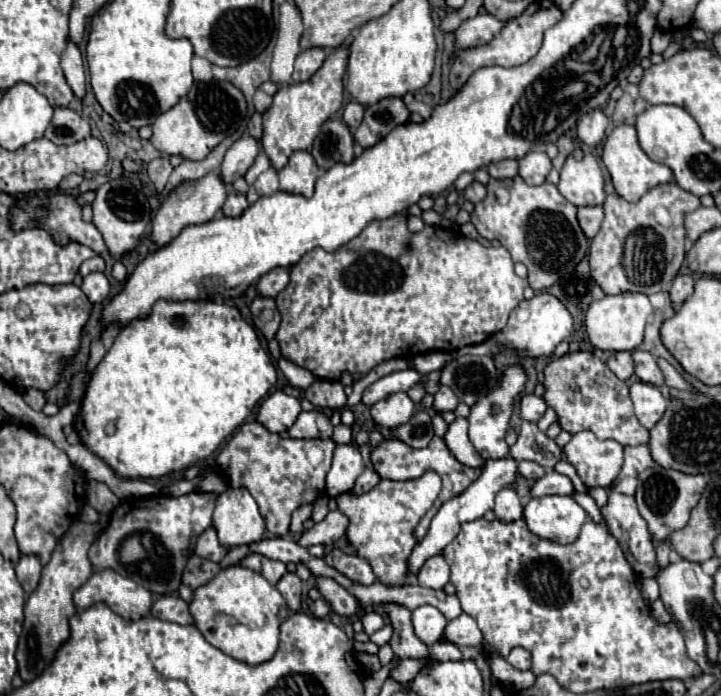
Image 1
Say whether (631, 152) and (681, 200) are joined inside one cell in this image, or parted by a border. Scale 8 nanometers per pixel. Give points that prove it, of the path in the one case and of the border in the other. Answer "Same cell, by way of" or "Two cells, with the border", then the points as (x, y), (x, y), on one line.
Two cells, with the border (612, 190), (627, 201), (637, 202), (652, 188), (674, 182)

